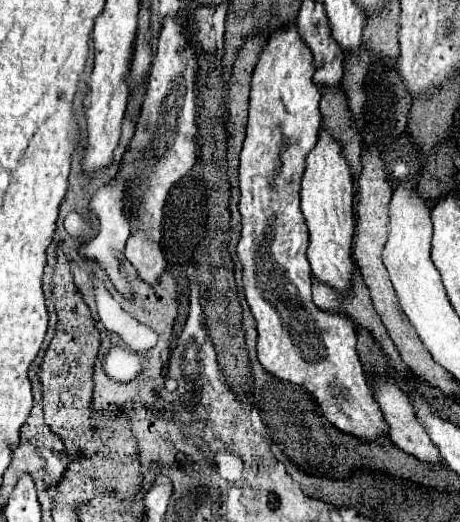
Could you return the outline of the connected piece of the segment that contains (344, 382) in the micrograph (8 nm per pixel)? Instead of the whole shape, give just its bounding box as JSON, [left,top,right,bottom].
[237,24,389,444]

